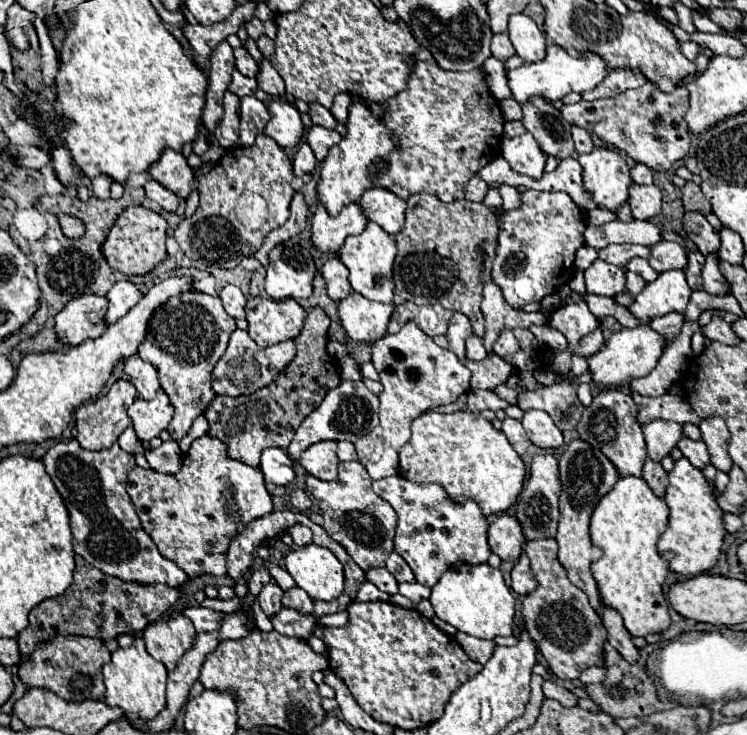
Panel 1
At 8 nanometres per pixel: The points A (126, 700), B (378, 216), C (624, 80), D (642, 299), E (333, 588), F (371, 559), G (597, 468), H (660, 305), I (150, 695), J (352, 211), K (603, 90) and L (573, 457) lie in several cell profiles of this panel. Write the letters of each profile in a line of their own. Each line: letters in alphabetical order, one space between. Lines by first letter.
A I
B
C K
D H
E
F
G L
J

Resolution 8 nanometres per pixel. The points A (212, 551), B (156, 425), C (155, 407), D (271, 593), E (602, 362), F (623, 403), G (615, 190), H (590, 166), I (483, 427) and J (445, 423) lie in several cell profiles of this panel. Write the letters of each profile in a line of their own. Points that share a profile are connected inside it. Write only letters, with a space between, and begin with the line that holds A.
A
B C
D
E
F
G H
I J

